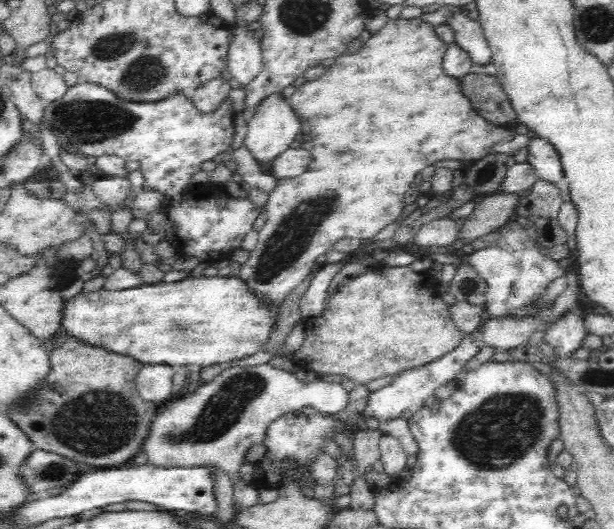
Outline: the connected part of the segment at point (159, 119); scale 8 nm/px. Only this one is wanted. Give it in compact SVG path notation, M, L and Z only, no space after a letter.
M83 82L71 86L67 93L53 103L46 103L44 125L55 132L64 133L81 155L99 157L117 155L124 161L137 161L144 175L144 188L161 192L170 202L179 201L183 191L191 186L189 179L201 171L201 163L216 159L231 149L235 115L231 98L227 97L213 111L199 111L183 91L175 91L159 101L129 101L115 95L99 84Z

